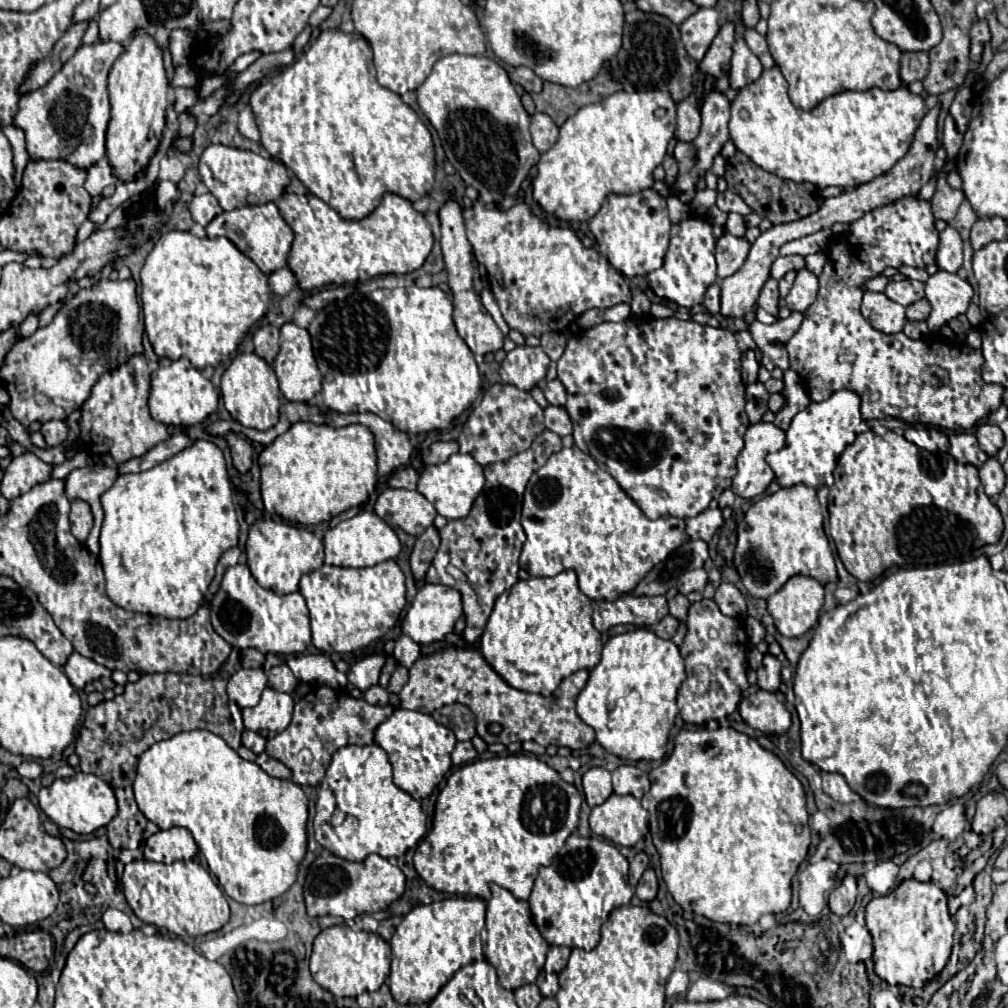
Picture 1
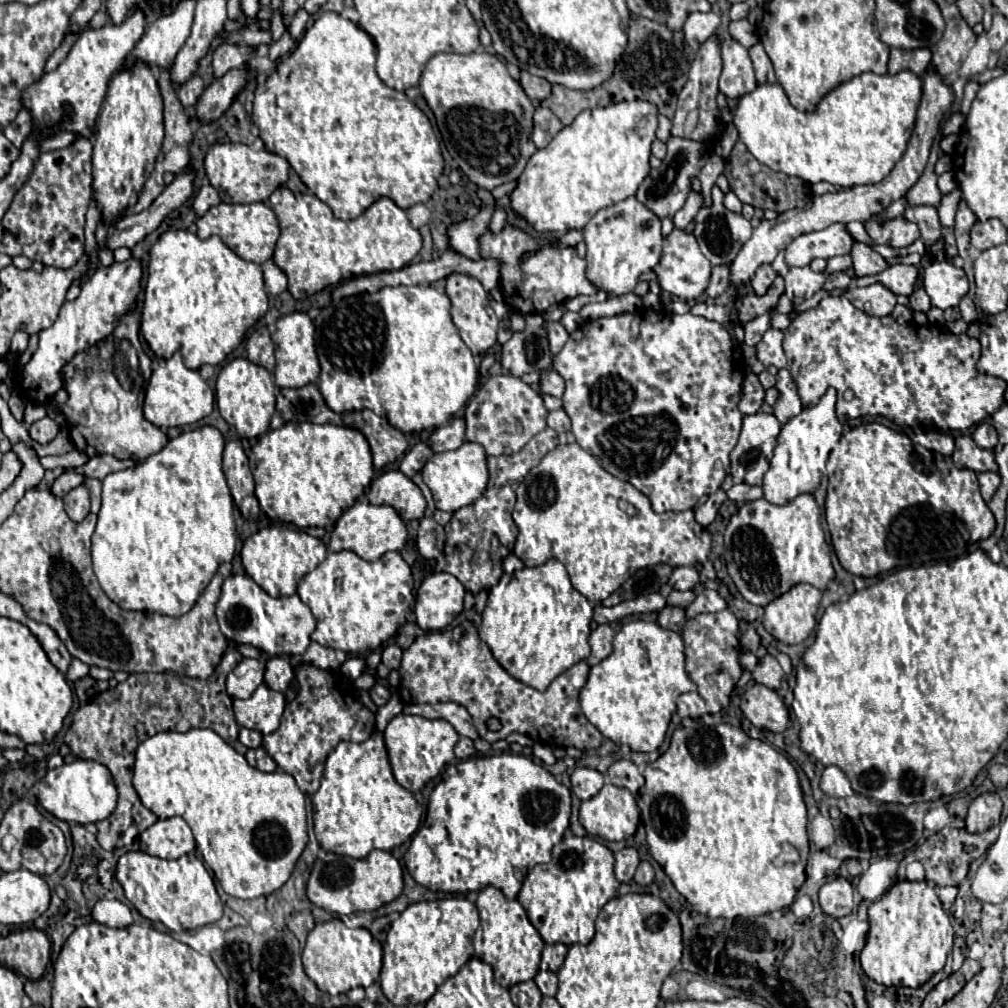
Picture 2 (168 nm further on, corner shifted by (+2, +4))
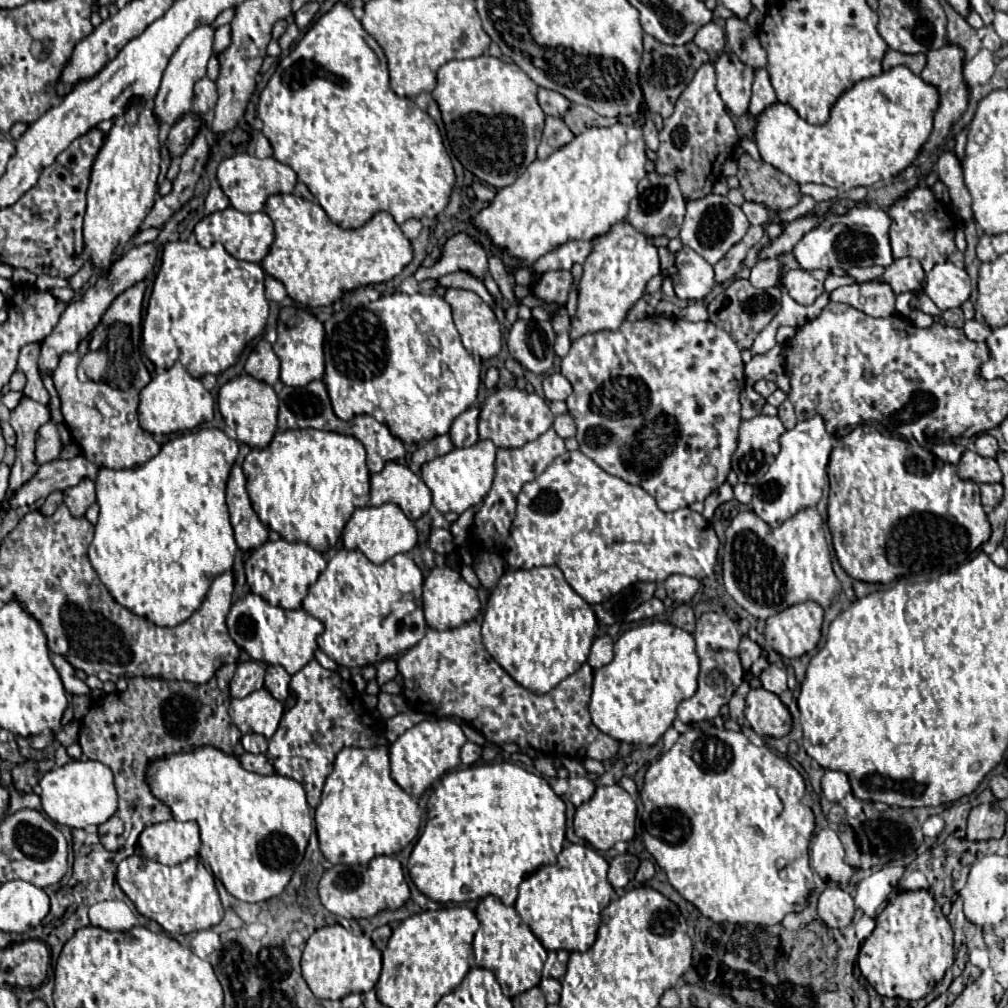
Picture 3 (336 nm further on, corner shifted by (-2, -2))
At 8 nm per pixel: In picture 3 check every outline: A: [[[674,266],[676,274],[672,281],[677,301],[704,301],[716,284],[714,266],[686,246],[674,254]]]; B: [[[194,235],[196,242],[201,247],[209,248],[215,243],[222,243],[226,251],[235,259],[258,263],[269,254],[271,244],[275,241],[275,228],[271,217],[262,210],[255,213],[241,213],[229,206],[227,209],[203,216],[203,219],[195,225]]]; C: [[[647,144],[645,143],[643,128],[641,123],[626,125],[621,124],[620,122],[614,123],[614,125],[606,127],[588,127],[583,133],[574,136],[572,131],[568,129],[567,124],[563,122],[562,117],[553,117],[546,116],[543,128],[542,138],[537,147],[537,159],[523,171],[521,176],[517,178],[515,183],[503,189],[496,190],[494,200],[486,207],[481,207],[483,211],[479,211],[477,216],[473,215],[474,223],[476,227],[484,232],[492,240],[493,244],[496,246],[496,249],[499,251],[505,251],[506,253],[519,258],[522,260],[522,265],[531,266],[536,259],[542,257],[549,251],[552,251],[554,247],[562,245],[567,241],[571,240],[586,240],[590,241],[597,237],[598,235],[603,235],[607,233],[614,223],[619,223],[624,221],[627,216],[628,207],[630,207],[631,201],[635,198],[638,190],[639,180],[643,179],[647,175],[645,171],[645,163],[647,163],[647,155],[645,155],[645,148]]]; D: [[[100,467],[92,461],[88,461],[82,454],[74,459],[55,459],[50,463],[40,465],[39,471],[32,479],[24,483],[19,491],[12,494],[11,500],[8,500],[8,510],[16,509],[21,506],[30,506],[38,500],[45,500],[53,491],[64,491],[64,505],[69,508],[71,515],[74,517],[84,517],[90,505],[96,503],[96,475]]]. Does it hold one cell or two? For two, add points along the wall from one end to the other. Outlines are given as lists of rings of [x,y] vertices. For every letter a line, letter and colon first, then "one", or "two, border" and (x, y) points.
A: one
B: one
C: two, border (574, 136), (570, 141), (544, 158), (538, 158)
D: two, border (93, 481), (90, 478), (83, 478), (64, 492)

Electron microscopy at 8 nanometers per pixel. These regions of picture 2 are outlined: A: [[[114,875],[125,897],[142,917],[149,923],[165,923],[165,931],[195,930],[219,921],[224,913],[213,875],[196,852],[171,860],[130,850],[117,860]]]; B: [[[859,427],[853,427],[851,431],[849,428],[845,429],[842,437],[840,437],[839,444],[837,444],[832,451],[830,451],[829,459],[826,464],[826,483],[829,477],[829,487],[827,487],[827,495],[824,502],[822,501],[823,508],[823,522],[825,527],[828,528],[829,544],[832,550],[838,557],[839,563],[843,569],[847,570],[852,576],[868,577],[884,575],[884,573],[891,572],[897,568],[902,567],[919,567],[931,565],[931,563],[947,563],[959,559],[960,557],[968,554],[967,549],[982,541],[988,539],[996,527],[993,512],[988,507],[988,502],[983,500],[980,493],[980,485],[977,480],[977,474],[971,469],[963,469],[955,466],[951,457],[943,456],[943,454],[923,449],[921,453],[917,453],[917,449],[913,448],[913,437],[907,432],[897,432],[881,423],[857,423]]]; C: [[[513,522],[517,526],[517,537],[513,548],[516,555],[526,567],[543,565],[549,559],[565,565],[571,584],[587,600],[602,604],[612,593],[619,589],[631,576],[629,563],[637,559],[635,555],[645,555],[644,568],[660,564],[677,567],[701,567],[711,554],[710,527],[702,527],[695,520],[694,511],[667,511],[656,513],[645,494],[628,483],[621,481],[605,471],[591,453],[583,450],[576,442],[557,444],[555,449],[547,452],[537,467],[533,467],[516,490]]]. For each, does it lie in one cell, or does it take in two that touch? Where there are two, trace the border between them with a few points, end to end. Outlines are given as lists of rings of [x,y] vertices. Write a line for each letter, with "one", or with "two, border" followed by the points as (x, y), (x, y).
A: one
B: one
C: one

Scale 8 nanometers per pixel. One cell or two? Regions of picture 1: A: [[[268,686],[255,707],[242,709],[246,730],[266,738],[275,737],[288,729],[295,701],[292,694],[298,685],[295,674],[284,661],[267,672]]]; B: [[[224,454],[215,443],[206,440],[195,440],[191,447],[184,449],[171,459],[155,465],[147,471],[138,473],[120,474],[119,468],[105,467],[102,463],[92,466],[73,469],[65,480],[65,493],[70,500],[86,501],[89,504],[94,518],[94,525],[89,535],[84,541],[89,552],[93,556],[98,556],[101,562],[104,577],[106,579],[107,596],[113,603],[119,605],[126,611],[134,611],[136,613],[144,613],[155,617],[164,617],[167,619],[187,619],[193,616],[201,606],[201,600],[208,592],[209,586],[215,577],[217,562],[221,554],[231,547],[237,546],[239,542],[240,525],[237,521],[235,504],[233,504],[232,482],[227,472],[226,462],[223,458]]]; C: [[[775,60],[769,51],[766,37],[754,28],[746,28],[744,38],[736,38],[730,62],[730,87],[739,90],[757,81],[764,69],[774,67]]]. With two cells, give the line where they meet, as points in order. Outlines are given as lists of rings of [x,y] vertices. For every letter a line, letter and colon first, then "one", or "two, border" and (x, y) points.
A: two, border (267, 686), (279, 690), (291, 694)
B: two, border (120, 474), (99, 498), (103, 510), (103, 520), (98, 537), (98, 556)
C: two, border (744, 38), (746, 45), (764, 68)

